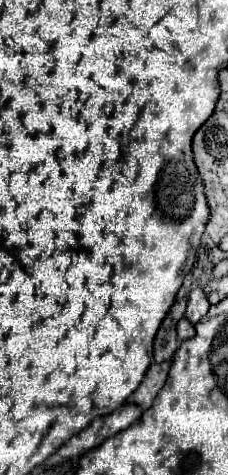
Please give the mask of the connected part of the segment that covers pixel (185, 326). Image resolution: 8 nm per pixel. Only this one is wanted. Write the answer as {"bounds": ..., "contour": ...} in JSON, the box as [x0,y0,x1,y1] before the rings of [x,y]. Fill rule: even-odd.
{"bounds":[177,318,195,342],"contour":[[[181,318],[181,320],[179,320],[179,324],[177,324],[177,338],[179,338],[179,342],[193,338],[193,334],[195,334],[195,328],[193,328],[193,324],[191,324],[189,320]]]}

